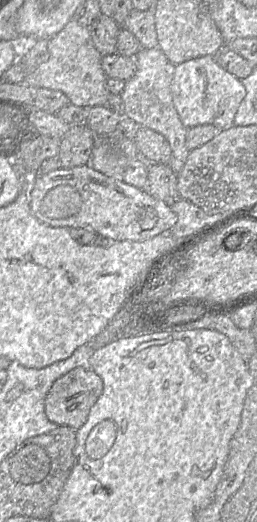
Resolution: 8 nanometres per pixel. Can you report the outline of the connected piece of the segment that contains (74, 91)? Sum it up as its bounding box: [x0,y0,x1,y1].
[18,19,111,108]

